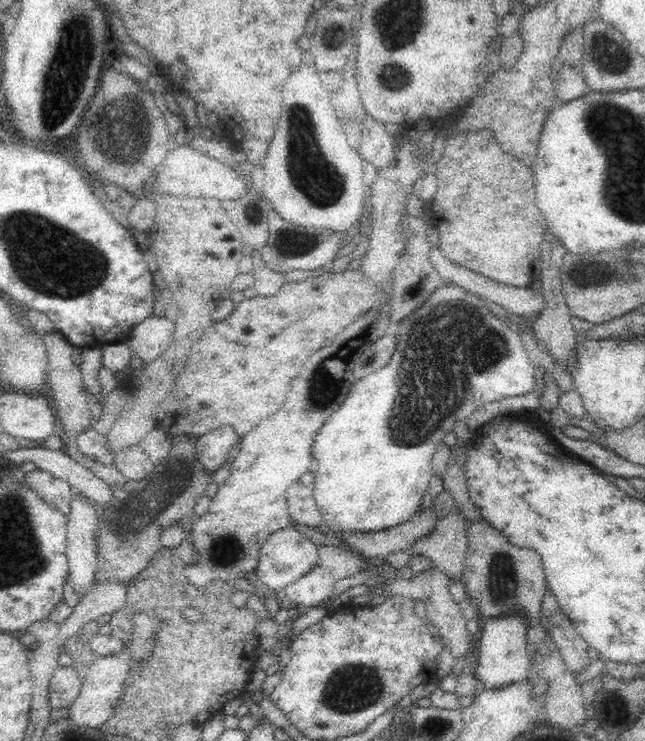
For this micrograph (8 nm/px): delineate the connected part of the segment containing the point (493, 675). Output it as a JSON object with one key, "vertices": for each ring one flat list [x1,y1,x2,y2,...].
{"vertices":[[512,612,500,618,485,618,477,673,487,689,498,689,524,680,528,676,530,656,527,649,529,620,523,612]]}

